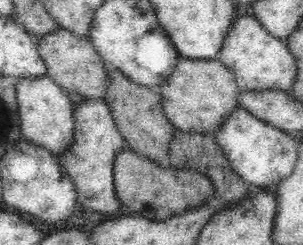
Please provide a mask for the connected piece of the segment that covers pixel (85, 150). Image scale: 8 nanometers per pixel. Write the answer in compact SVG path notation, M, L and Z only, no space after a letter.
M85 99L74 106L75 134L71 148L58 156L61 167L71 178L79 205L104 216L125 212L114 188L114 164L117 154L127 149L126 140L118 131L110 106L103 99Z

